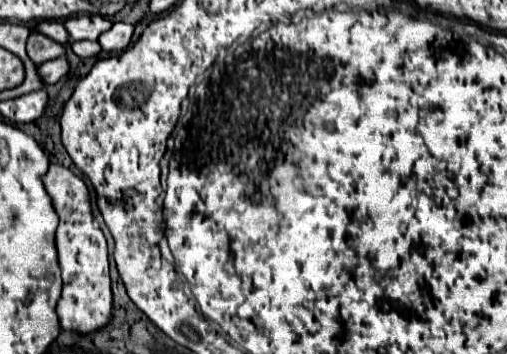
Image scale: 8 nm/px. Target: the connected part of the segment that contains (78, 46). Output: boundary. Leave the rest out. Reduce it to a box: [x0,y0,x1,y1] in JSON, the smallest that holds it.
[71,41,101,57]

